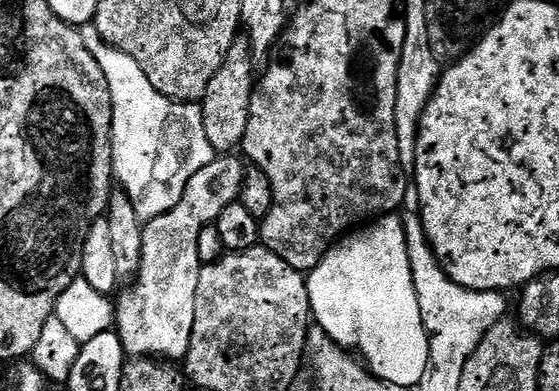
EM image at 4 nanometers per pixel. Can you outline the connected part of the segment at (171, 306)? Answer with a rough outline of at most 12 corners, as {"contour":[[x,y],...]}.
{"contour":[[219,155],[145,221],[114,321],[130,358],[185,361],[200,230],[241,197]]}

